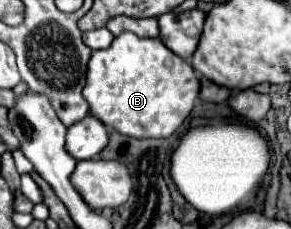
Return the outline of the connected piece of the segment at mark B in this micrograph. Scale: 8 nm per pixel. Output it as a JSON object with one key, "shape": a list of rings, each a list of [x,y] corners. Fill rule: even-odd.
{"shape":[[[125,31],[107,49],[93,51],[83,97],[95,117],[127,137],[171,137],[195,107],[199,77],[185,59],[171,53],[159,39],[143,39]]]}

